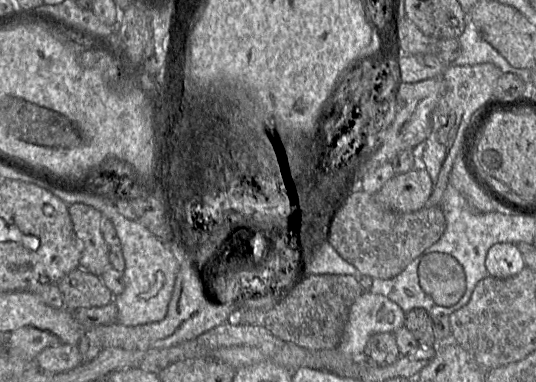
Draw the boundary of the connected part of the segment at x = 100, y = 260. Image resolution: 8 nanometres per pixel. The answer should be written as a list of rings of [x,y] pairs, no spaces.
[[[74,203],[68,207],[73,229],[82,242],[79,267],[94,275],[101,276],[109,267],[109,246],[105,242],[100,211],[83,203]]]

